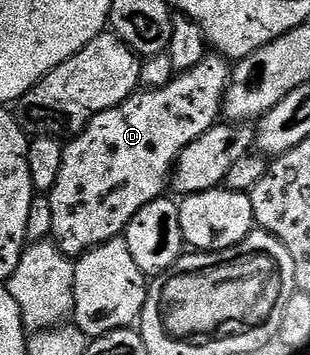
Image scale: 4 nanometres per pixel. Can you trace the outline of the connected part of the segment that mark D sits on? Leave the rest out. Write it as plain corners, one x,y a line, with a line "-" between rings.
208,55
198,66
174,75
166,86
159,89
143,88
141,91
134,92
128,99
124,99
124,103
96,115
84,128
71,136
74,138
70,142
68,140
65,142
62,150
62,162
60,163
60,175
54,186
50,188
48,196
52,207
52,240
67,257
77,259
88,250
104,244
105,241
110,241
113,237
125,234
128,223
134,218
136,211
140,211
148,203
157,201
159,197
167,192
166,185
168,189
168,182
171,180
182,152
192,143
196,143
196,139
200,139
200,135
204,135
204,131
208,131
213,125
219,124
220,118
223,116
226,90
229,89
232,80
230,65
231,62
221,55

